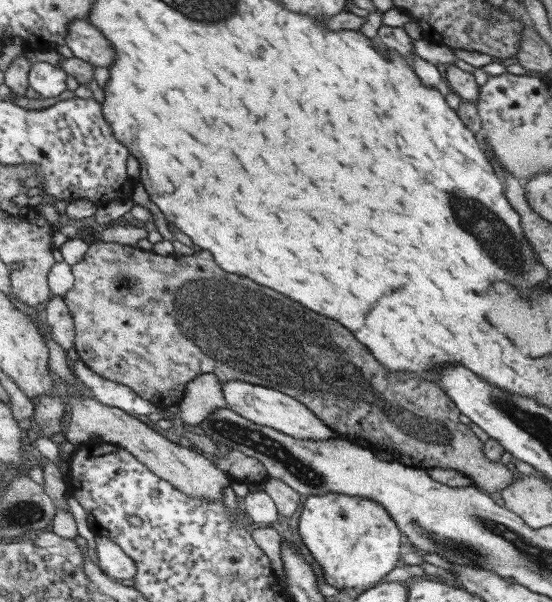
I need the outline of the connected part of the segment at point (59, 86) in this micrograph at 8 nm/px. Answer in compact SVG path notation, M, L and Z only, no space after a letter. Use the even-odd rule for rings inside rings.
M34 61L28 70L28 85L43 98L56 98L64 90L66 75L58 65Z

